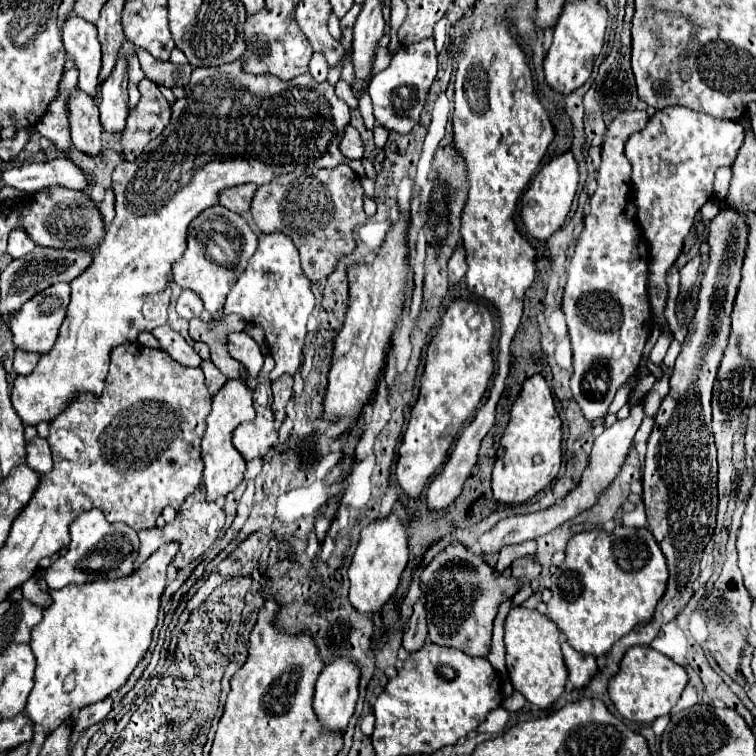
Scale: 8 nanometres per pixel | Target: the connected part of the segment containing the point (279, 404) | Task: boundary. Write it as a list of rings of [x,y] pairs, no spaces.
[[[280,376],[280,380],[272,382],[272,410],[276,418],[276,426],[282,424],[286,418],[286,404],[292,398],[292,376]]]

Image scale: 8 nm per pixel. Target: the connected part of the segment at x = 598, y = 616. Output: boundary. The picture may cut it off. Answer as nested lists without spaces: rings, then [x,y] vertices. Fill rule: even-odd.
[[[616,526],[612,532],[596,528],[590,532],[580,532],[568,540],[566,558],[556,568],[552,582],[554,582],[550,588],[552,598],[546,604],[548,616],[564,632],[568,644],[576,652],[600,656],[610,652],[612,644],[626,636],[636,624],[652,618],[652,612],[656,610],[656,604],[666,590],[668,568],[666,558],[648,528]]]

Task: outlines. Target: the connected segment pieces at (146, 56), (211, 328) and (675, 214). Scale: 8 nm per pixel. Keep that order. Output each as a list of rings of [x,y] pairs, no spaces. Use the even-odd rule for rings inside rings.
[[[138,50],[136,52],[142,64],[142,70],[146,74],[146,78],[150,78],[152,82],[160,84],[160,86],[184,86],[190,80],[192,74],[192,66],[190,64],[172,64],[172,62],[162,62],[156,60],[148,50]]]
[[[224,316],[218,320],[210,320],[204,322],[202,318],[194,318],[190,320],[190,338],[194,342],[204,342],[210,348],[210,358],[212,362],[232,380],[232,378],[244,378],[244,382],[248,382],[248,372],[240,364],[236,362],[228,350],[226,350],[226,336],[228,332],[234,332],[238,328],[234,326],[246,326],[246,320],[240,316]]]
[[[672,106],[672,108],[664,108],[664,110],[656,112],[650,118],[648,126],[644,130],[632,134],[630,140],[626,142],[626,156],[630,158],[630,164],[632,164],[632,196],[638,206],[638,222],[644,230],[646,240],[650,242],[650,252],[652,252],[650,304],[652,304],[656,328],[666,326],[666,318],[664,318],[664,306],[666,306],[666,296],[668,296],[666,274],[668,274],[670,266],[676,262],[678,254],[682,252],[684,238],[690,234],[700,208],[714,196],[714,188],[712,188],[714,172],[720,166],[732,164],[736,160],[736,152],[742,146],[742,142],[744,142],[744,128],[740,122],[712,118],[708,114],[692,112],[684,106]]]

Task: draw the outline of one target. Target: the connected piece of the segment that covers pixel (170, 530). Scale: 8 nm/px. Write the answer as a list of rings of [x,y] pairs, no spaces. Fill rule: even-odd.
[[[200,486],[192,496],[186,498],[182,510],[178,512],[178,516],[176,516],[176,520],[174,520],[172,524],[166,524],[164,528],[152,528],[152,530],[138,532],[138,538],[140,538],[140,554],[138,554],[138,558],[136,558],[134,570],[136,570],[154,550],[158,550],[158,546],[168,544],[168,542],[178,542],[178,544],[180,544],[180,550],[178,550],[176,558],[172,560],[172,564],[174,564],[178,570],[186,568],[190,562],[194,562],[198,556],[202,556],[202,554],[214,544],[214,540],[218,538],[218,534],[220,534],[220,530],[222,530],[222,526],[224,526],[224,518],[226,518],[224,510],[222,510],[218,504],[208,502],[206,496],[204,496],[204,486]]]

